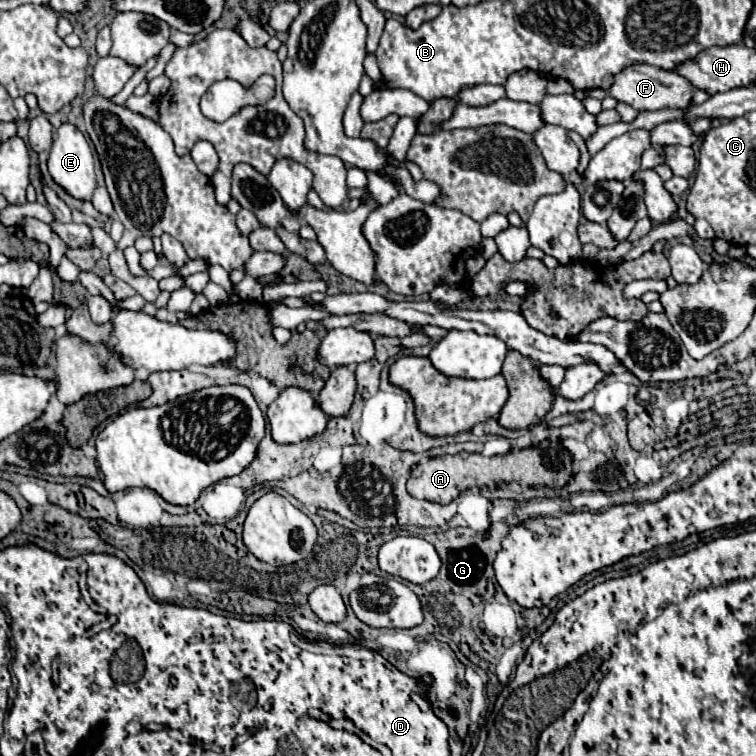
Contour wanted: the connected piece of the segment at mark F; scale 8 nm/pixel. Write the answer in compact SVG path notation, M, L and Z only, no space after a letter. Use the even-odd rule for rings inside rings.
M640 63L640 65L630 65L630 67L626 67L626 71L620 71L618 75L614 75L614 83L606 91L602 91L600 87L594 87L594 91L576 89L574 95L578 99L584 99L586 95L596 97L596 99L614 97L616 101L628 103L636 111L656 111L656 109L664 109L664 107L688 107L688 103L692 99L692 85L690 85L690 81L686 81L684 77L680 77L676 73L658 71L658 67Z

